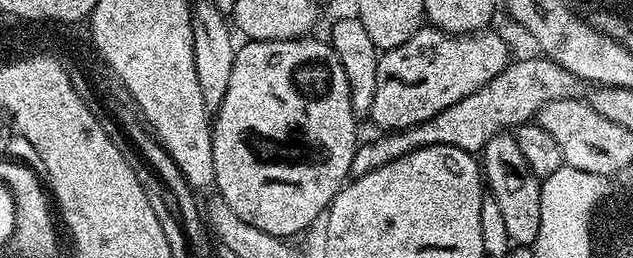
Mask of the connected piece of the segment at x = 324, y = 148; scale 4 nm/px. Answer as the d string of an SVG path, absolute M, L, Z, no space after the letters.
M305 37L302 39L287 39L286 41L258 41L257 39L245 42L243 45L237 46L236 56L234 57L234 69L230 69L230 86L226 88L226 97L222 97L222 105L214 113L214 122L212 123L212 152L214 153L214 173L216 174L216 181L214 184L219 198L226 201L226 205L230 205L230 209L234 209L234 213L238 213L238 217L242 217L242 221L246 221L246 225L254 225L254 229L262 229L262 233L270 233L276 235L280 239L287 240L288 235L296 235L299 231L304 231L316 218L319 220L321 216L327 212L329 205L334 201L336 194L341 191L345 183L350 179L350 161L354 161L354 153L358 146L358 138L356 139L356 123L358 117L354 113L354 109L350 105L350 87L346 85L346 72L342 69L342 61L338 61L338 57L334 53L331 42L324 43L317 37Z

